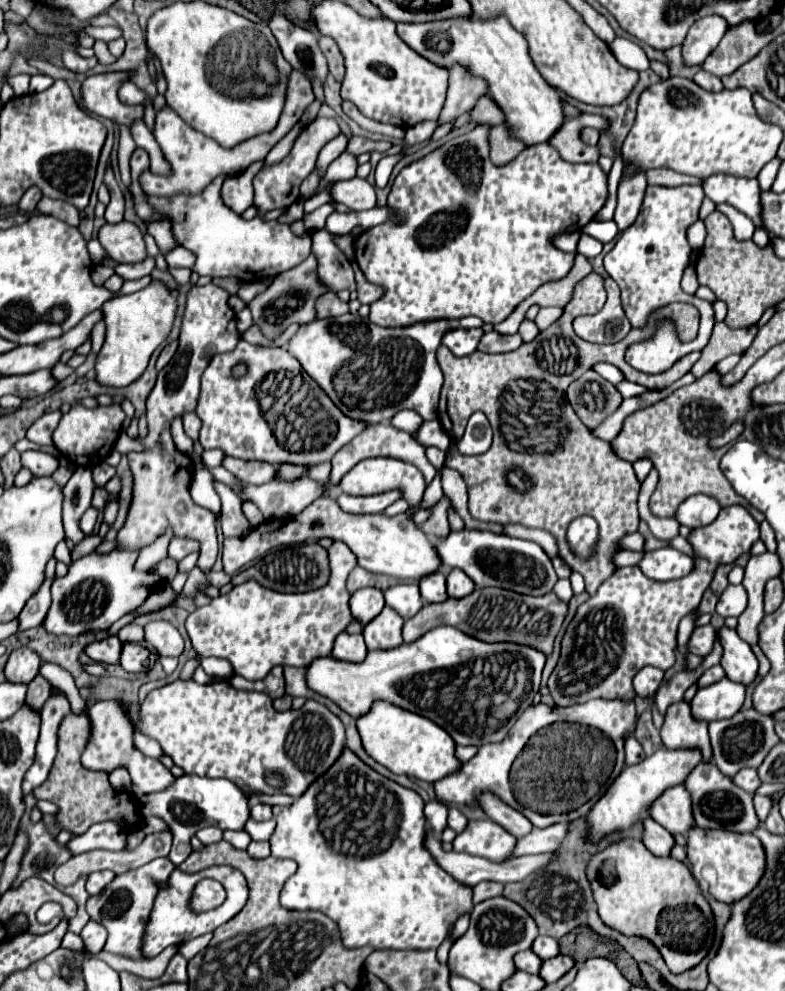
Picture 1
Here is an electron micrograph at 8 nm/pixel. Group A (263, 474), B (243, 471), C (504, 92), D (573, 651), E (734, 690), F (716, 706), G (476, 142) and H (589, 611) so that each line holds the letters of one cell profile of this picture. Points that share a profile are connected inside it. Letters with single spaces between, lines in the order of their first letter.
A B
C
D H
E F
G

